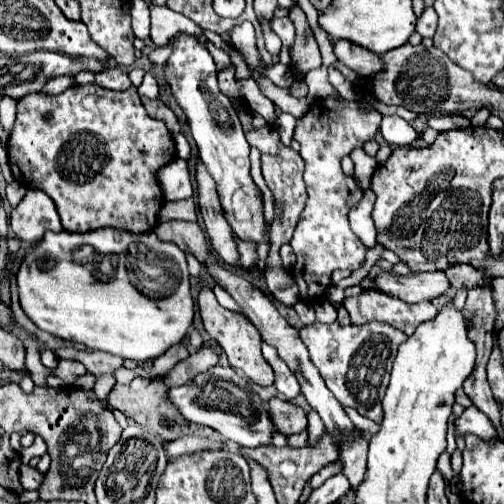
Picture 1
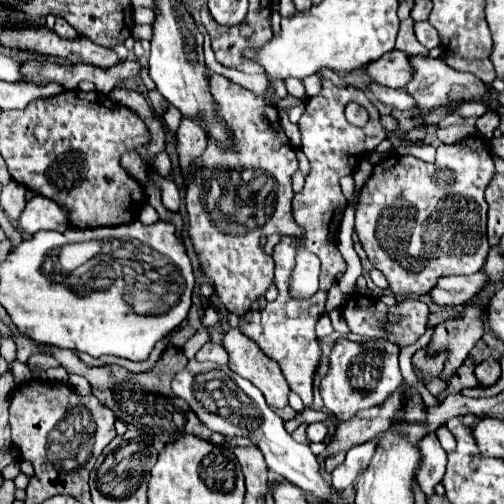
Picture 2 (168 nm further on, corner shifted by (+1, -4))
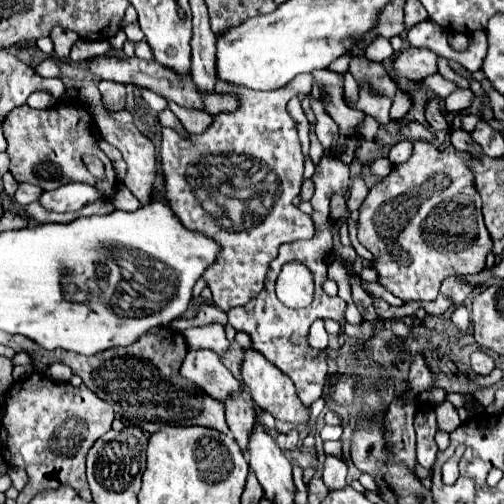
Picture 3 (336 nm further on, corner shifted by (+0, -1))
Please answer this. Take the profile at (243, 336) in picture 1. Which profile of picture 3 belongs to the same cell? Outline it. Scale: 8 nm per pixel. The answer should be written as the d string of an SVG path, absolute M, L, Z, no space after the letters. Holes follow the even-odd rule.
M247 348L243 352L243 362L241 362L241 378L243 382L247 384L247 388L251 390L251 396L255 400L255 404L259 408L263 408L265 412L269 412L275 420L281 420L281 422L291 422L291 424L303 424L307 422L309 418L309 408L301 404L301 400L297 398L297 392L295 392L295 384L293 380L283 374L279 368L275 368L275 364L271 364L259 350L255 348Z

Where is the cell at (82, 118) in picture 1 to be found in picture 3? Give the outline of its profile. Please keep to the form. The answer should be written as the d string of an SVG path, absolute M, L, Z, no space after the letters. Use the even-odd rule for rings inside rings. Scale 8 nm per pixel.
M65 100L45 110L29 108L27 104L11 110L3 120L3 132L7 140L5 150L11 158L11 174L17 182L29 182L43 190L55 190L69 182L81 182L97 188L103 200L117 190L117 172L105 152L99 148L99 134L95 130L95 118L87 106L79 100ZM91 154L97 156L107 170L105 180L95 180L87 166L83 164L81 156Z

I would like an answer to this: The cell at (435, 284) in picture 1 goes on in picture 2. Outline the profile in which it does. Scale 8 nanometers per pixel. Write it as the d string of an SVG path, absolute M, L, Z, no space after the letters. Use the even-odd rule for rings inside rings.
M478 271L468 277L442 277L438 285L432 289L430 297L434 303L442 307L452 307L470 301L486 287L488 287L488 277L484 271Z

